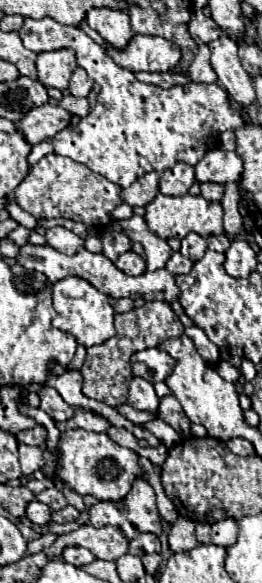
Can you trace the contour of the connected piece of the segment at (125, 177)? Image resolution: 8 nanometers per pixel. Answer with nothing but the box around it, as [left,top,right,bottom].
[20,17,246,187]

